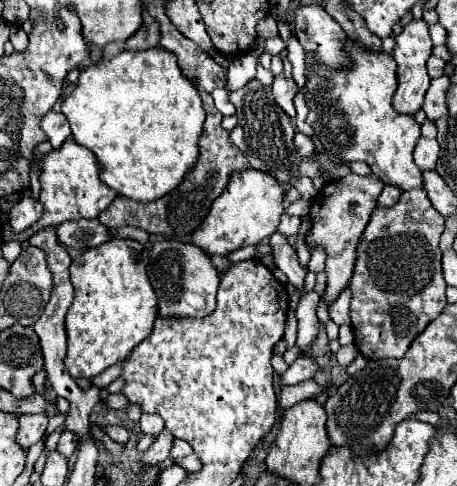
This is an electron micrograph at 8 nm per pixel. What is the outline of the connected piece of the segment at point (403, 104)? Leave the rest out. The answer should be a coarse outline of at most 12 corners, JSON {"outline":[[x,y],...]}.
{"outline":[[427,22],[395,36],[399,88],[393,106],[415,114],[429,88]]}

